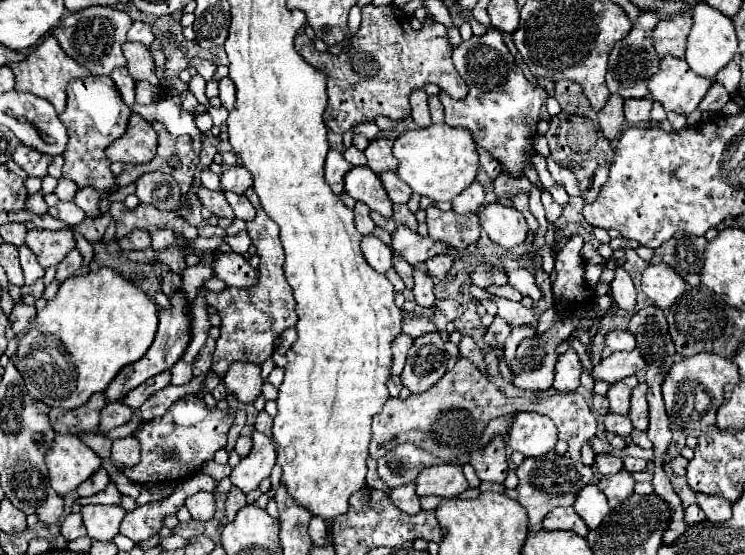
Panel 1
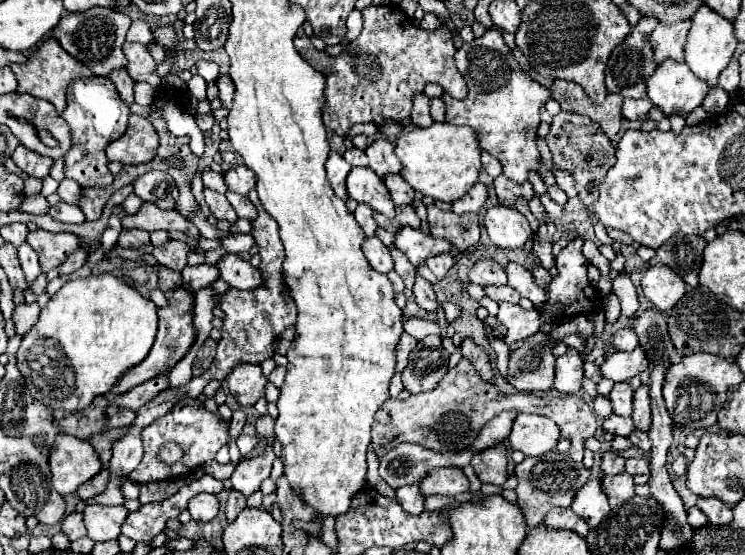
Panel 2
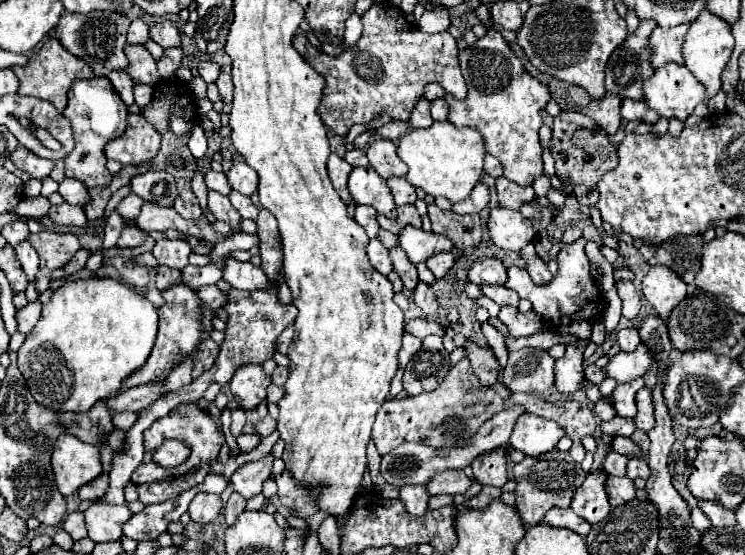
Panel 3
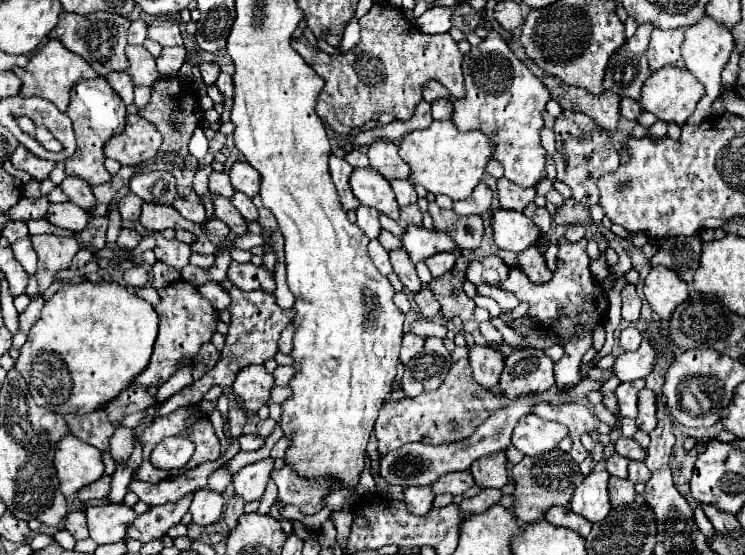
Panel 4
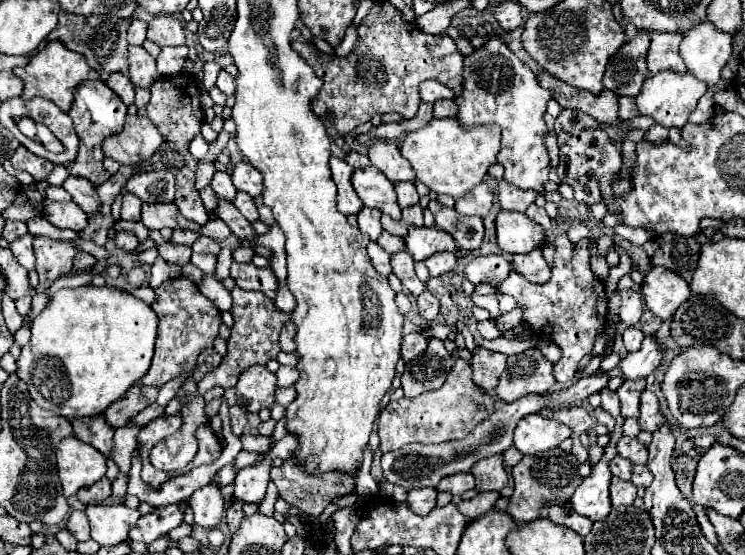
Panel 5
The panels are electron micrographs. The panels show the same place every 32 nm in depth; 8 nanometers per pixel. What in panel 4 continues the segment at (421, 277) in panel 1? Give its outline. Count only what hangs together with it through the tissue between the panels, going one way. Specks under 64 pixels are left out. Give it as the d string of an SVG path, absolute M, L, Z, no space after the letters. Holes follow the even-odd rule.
M424 286L416 296L416 304L418 304L418 308L420 308L420 314L424 316L424 318L434 318L438 312L440 312L440 304L438 304L438 300L434 298L434 294Z

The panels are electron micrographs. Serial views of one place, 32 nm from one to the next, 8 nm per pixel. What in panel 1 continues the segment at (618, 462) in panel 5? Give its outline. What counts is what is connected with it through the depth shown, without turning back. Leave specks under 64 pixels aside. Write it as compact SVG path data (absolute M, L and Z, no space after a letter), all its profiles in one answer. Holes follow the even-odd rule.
M604 452L600 456L596 456L596 466L600 470L600 474L608 476L608 474L616 474L624 468L624 462L618 454L610 454L610 452Z

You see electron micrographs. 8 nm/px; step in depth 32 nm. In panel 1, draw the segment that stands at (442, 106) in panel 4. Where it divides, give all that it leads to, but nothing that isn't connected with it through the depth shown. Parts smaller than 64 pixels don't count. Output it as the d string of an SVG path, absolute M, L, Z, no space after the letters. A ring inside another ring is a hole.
M432 96L428 102L430 102L432 122L442 122L442 120L444 120L444 108L442 108L442 104L440 104L440 98L438 98L438 96Z

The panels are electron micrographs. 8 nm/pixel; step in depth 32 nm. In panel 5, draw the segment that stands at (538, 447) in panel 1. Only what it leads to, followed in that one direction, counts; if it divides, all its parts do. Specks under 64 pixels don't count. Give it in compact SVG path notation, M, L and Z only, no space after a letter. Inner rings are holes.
M528 414L516 426L514 446L522 454L538 454L556 448L562 440L570 438L572 434L574 432L558 420L546 418L542 414Z

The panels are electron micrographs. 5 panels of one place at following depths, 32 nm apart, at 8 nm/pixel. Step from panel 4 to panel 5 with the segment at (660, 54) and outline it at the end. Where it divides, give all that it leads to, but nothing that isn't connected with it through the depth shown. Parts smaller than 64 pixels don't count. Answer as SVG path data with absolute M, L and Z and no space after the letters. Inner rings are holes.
M660 32L650 34L650 48L646 54L646 64L648 64L646 78L664 70L672 70L676 74L686 72L686 66L678 54L680 40L682 34L660 34Z

